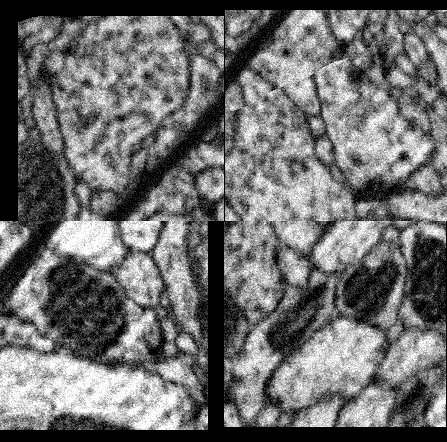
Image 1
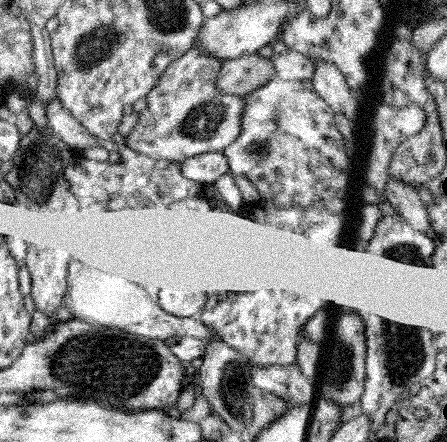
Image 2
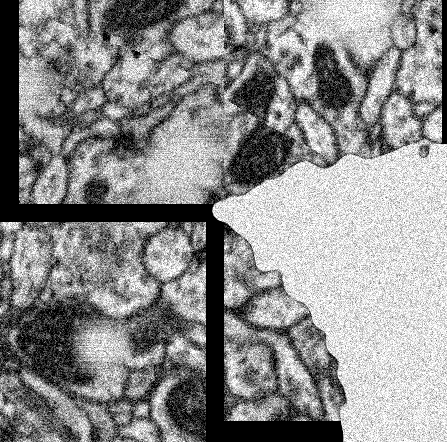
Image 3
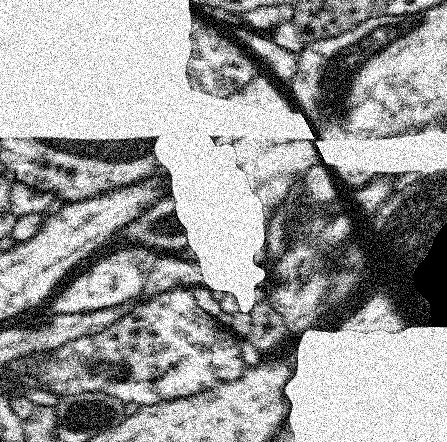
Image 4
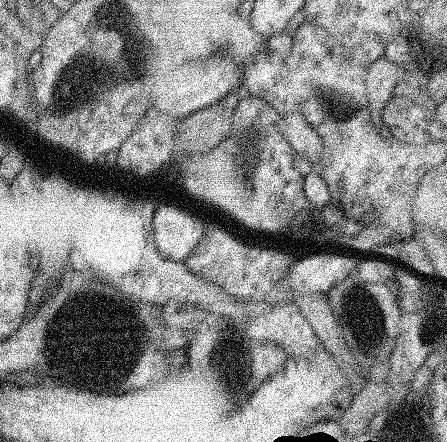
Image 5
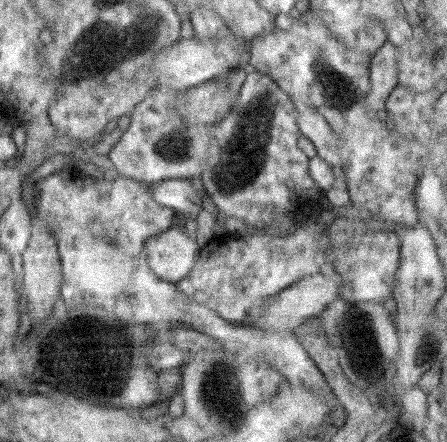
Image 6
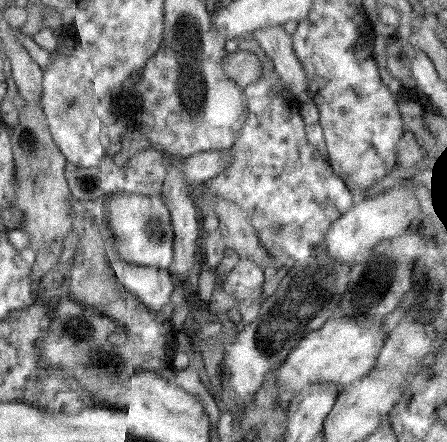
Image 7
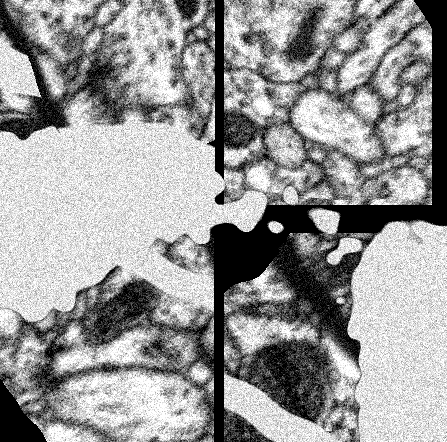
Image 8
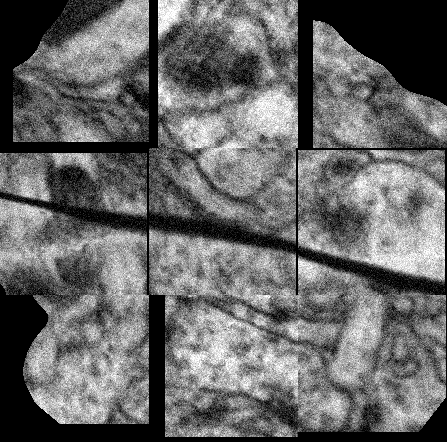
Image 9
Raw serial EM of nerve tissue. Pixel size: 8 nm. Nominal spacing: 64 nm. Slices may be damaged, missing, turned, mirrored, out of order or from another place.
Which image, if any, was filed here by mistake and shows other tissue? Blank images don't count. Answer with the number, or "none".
4

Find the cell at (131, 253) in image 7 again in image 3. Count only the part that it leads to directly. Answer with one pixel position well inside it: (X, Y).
(169, 254)

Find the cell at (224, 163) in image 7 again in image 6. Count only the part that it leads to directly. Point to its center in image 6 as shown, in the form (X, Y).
(179, 194)

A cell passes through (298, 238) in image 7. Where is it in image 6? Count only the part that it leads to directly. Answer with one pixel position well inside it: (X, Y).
(256, 172)

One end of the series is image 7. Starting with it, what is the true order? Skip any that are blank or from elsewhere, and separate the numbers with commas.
7, 9, 1, 8, 2, 5, 6, 3

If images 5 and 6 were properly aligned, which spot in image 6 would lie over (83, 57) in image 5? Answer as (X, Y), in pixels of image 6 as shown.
(92, 31)

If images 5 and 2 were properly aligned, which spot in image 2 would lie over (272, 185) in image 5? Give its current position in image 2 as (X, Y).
(308, 136)

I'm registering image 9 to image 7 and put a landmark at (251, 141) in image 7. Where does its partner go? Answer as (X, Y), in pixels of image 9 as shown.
(261, 263)

